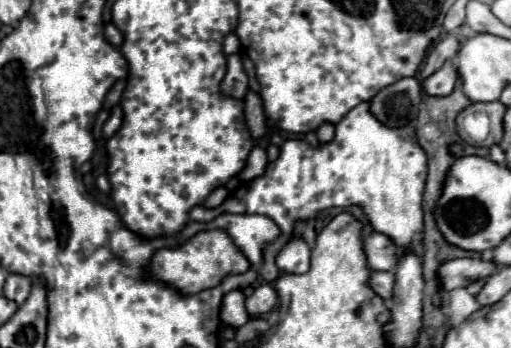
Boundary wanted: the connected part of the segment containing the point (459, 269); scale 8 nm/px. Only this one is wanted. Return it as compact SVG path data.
M453 259L437 269L439 289L451 291L455 287L467 287L477 279L487 279L495 271L495 263L481 259Z

